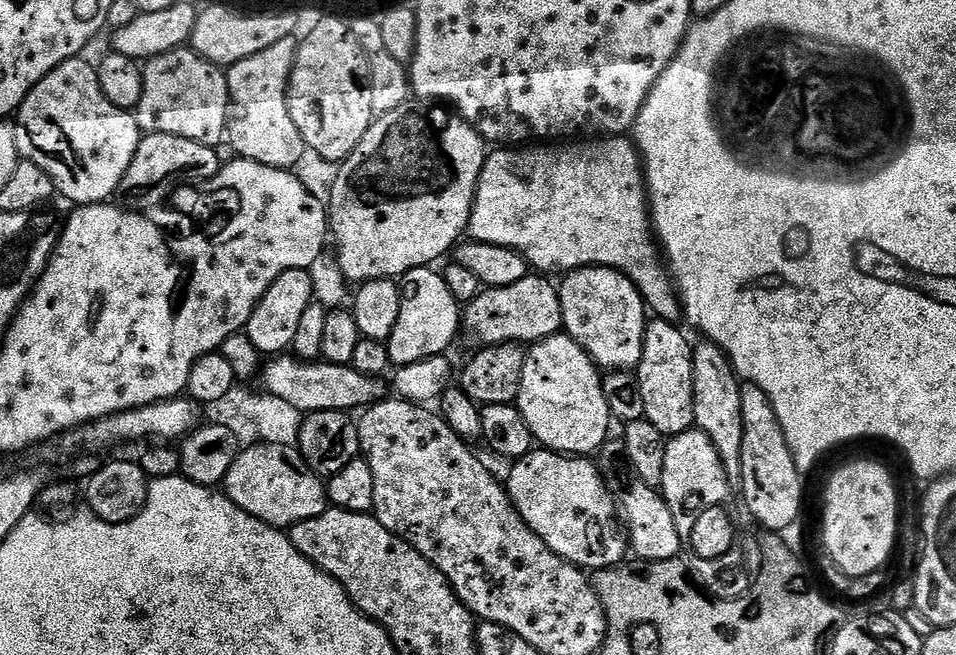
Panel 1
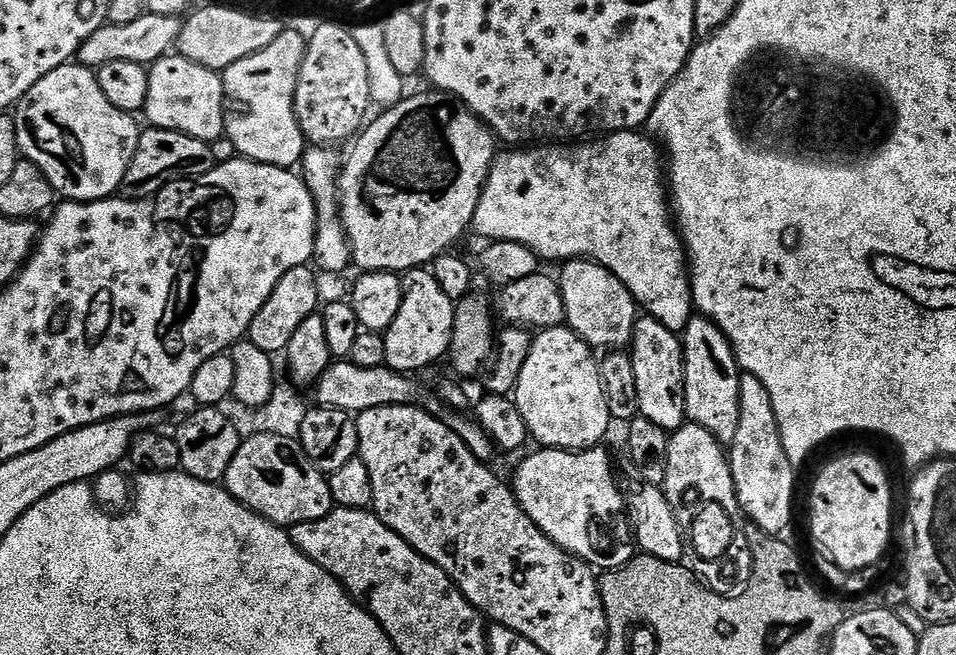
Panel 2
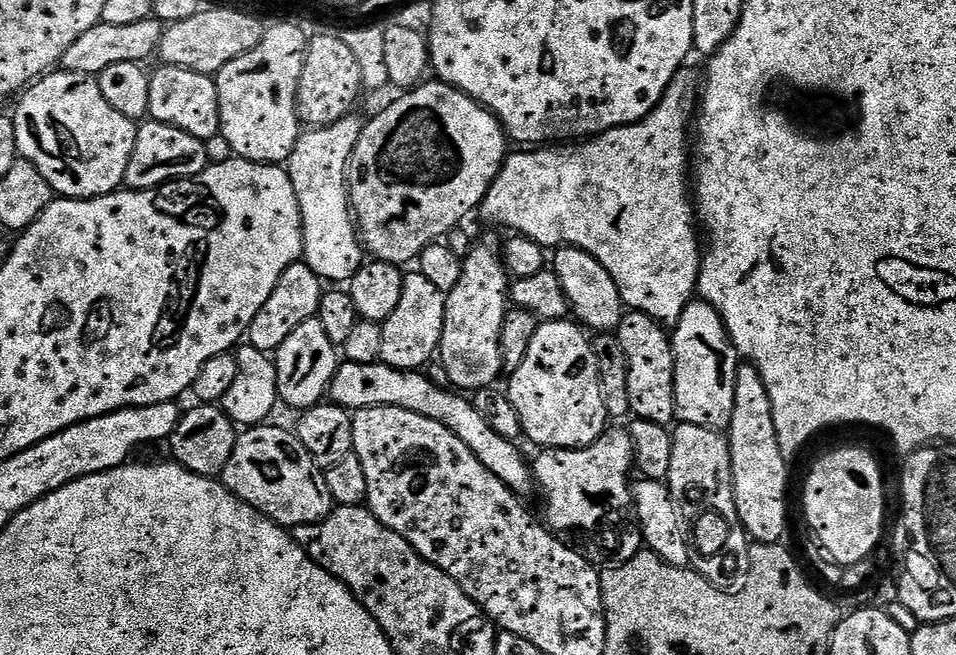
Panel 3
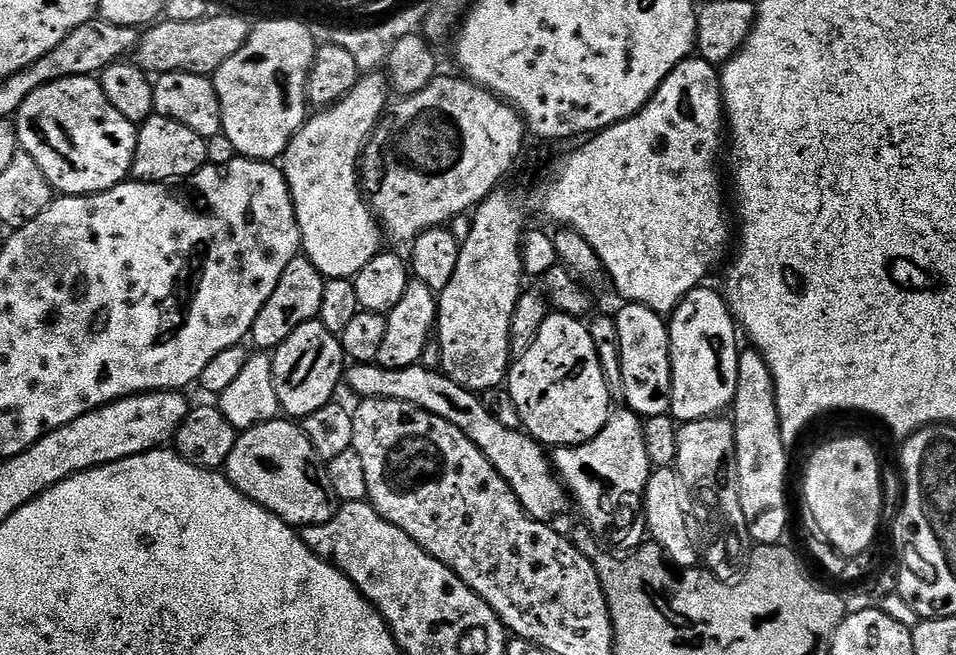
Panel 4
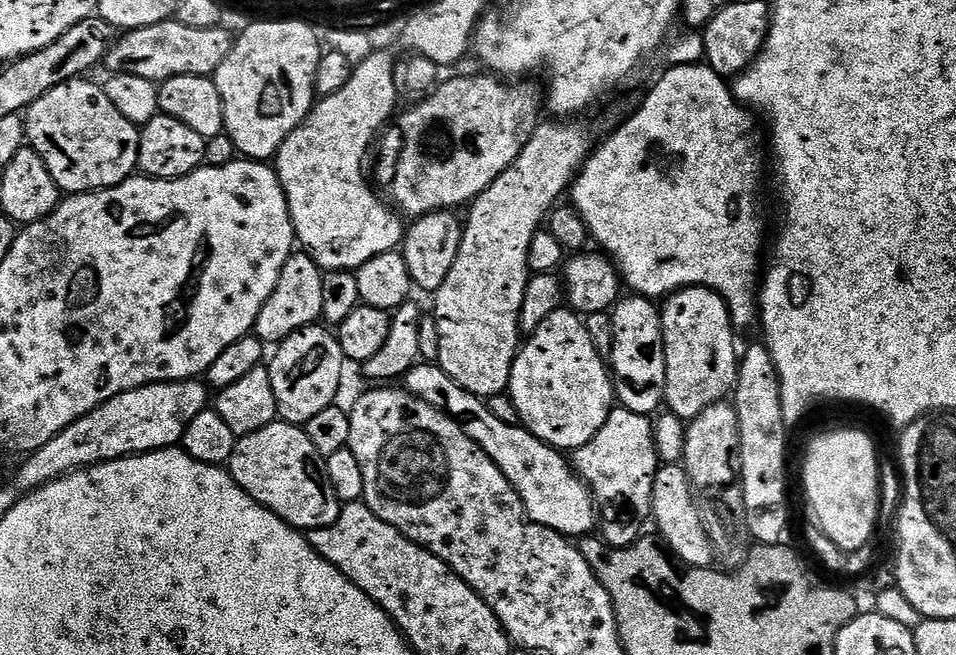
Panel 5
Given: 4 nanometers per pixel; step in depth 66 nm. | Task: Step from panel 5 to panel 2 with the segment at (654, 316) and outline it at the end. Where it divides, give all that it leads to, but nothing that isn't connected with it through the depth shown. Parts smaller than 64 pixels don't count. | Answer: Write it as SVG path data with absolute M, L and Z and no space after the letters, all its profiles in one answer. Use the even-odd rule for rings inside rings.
M644 314L633 326L630 355L639 415L664 432L677 432L686 423L684 415L684 346L681 337L666 330L662 322Z

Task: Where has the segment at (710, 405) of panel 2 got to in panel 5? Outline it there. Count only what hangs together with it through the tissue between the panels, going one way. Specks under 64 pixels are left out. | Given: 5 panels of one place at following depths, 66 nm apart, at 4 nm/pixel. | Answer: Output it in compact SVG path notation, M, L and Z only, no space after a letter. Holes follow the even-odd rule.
M705 286L681 288L662 304L664 345L666 346L667 411L685 422L696 419L702 410L719 404L736 386L738 371L737 329L732 326L728 301Z

